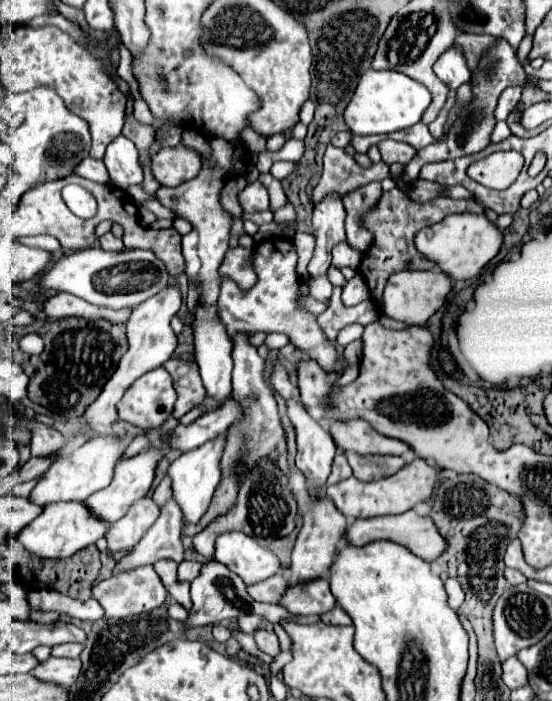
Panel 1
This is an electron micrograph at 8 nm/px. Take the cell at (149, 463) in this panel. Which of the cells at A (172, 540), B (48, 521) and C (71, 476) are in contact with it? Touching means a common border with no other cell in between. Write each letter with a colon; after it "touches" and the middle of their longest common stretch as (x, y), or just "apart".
A: apart
B: touches (94, 516)
C: touches (105, 486)

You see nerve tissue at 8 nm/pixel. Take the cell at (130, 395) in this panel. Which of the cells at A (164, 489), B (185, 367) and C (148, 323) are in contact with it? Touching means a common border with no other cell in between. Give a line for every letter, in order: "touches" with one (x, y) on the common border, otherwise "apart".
A: apart
B: touches (174, 388)
C: touches (129, 386)

